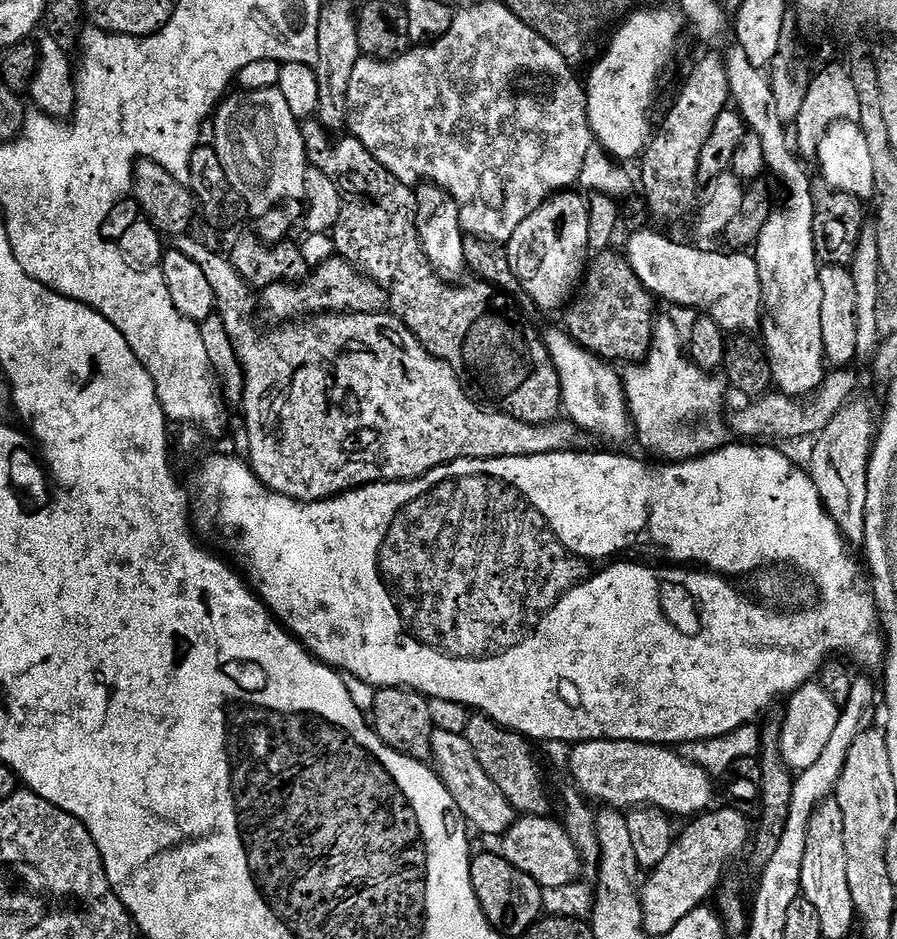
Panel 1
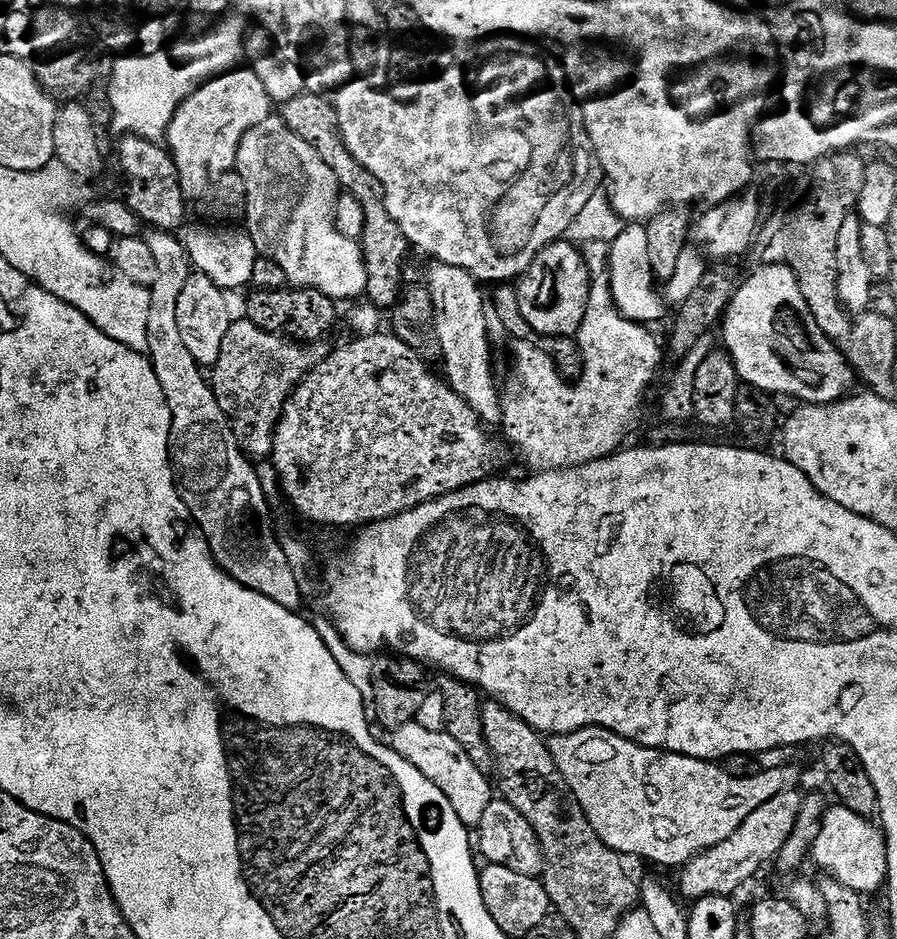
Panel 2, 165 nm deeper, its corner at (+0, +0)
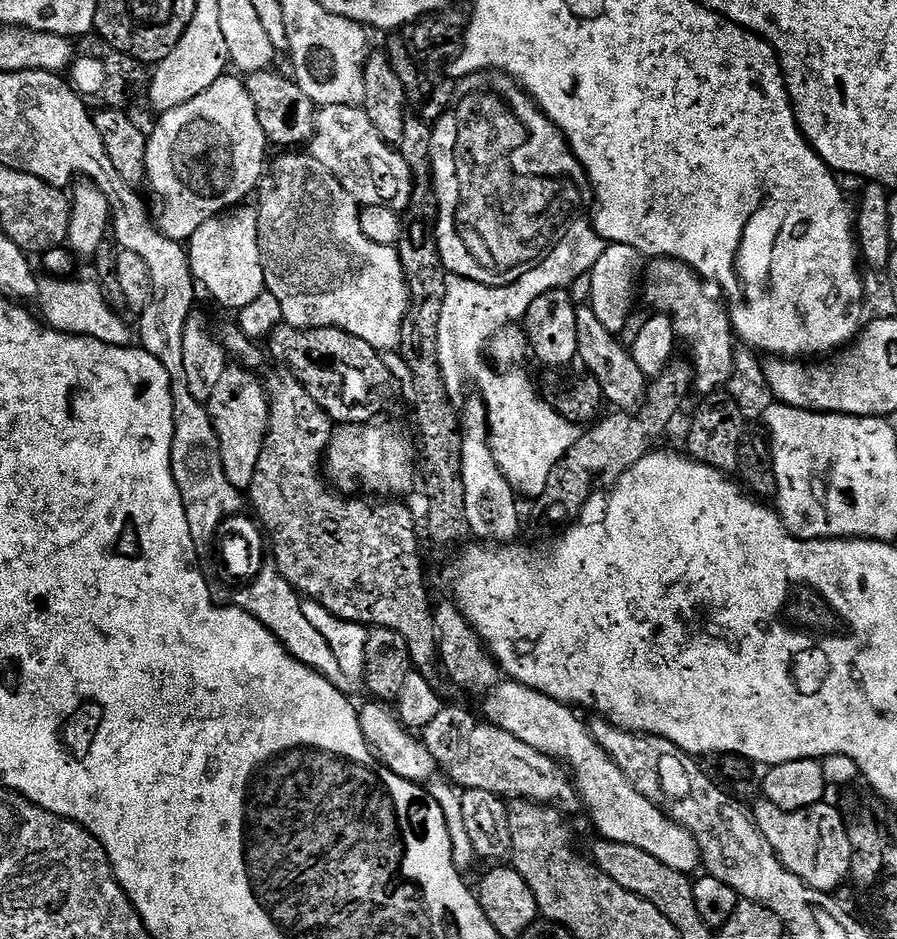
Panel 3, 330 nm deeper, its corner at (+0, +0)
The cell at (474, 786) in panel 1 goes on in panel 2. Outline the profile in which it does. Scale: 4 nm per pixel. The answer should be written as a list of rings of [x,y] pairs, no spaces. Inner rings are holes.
[[[416,721],[404,723],[395,729],[391,736],[393,738],[390,739],[390,746],[412,766],[417,766],[418,770],[450,799],[450,806],[454,808],[463,824],[469,828],[479,827],[486,808],[494,799],[494,784],[484,772],[478,770],[478,766],[474,765],[469,754],[453,736],[447,730],[440,732],[423,729]]]

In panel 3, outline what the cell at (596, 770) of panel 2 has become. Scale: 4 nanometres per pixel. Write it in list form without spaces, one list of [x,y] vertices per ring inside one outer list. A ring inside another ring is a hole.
[[[509,679],[491,689],[488,698],[486,716],[491,723],[514,734],[514,738],[526,742],[526,746],[534,746],[534,750],[547,756],[555,756],[567,765],[574,777],[579,799],[584,799],[584,804],[600,831],[597,833],[603,839],[638,846],[638,850],[654,854],[658,862],[666,862],[670,870],[692,874],[696,867],[701,867],[700,847],[690,830],[683,828],[658,806],[656,800],[642,795],[628,781],[626,774],[611,760],[604,747],[592,737],[589,725],[584,725],[569,705]]]

